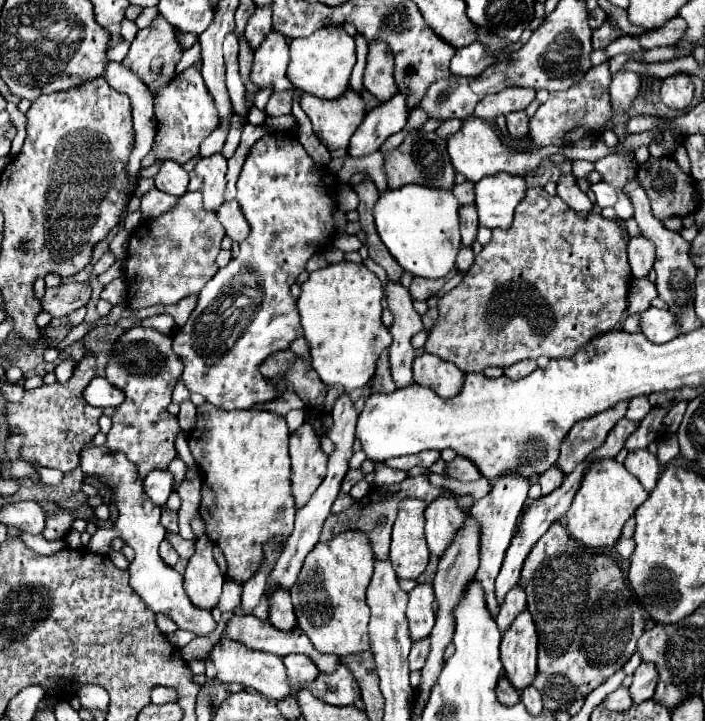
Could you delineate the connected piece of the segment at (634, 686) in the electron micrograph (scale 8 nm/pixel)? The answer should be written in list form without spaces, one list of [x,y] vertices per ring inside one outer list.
[[[641,663],[641,667],[635,671],[633,683],[629,687],[633,705],[639,705],[639,703],[651,699],[655,693],[655,683],[657,683],[655,667],[651,667],[651,663]]]

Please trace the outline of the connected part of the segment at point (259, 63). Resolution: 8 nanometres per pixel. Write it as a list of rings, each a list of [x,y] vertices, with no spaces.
[[[271,31],[265,37],[265,41],[255,49],[255,59],[253,59],[253,67],[251,67],[251,81],[259,89],[273,87],[275,91],[287,91],[296,88],[285,77],[287,61],[289,61],[287,39],[281,33]]]

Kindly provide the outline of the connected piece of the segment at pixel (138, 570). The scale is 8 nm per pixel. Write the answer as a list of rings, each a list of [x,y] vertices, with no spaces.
[[[92,441],[85,445],[83,449],[83,459],[81,459],[81,471],[87,477],[97,477],[101,483],[111,487],[115,505],[119,509],[119,517],[111,529],[98,528],[97,533],[91,537],[89,551],[93,553],[107,553],[109,543],[115,537],[121,537],[129,547],[135,549],[135,559],[129,565],[131,573],[131,587],[133,591],[143,599],[143,603],[153,611],[169,617],[171,621],[177,623],[179,629],[187,629],[199,637],[209,637],[217,623],[211,615],[211,611],[203,611],[195,607],[183,589],[183,575],[177,573],[173,567],[165,565],[163,559],[159,557],[159,543],[165,539],[165,527],[159,523],[161,517],[161,507],[151,503],[143,489],[143,477],[137,473],[137,465],[127,461],[123,453],[113,453],[105,445],[96,446]]]

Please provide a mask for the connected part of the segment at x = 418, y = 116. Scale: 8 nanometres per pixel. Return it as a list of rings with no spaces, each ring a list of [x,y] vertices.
[[[419,108],[413,109],[409,113],[407,127],[410,128],[409,130],[419,129],[427,119],[428,117],[424,111]]]

